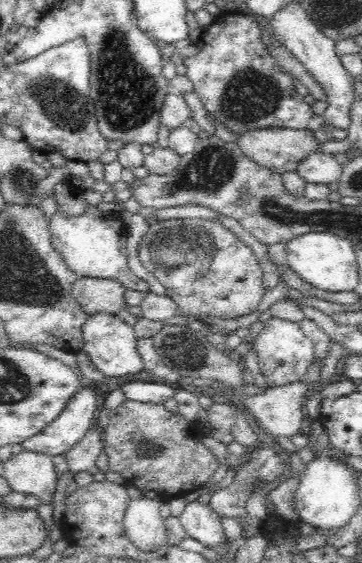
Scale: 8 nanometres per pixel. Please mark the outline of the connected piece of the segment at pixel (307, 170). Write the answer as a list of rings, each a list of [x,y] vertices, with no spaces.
[[[310,153],[298,163],[298,172],[306,183],[326,185],[339,181],[344,165],[340,164],[333,154]]]

